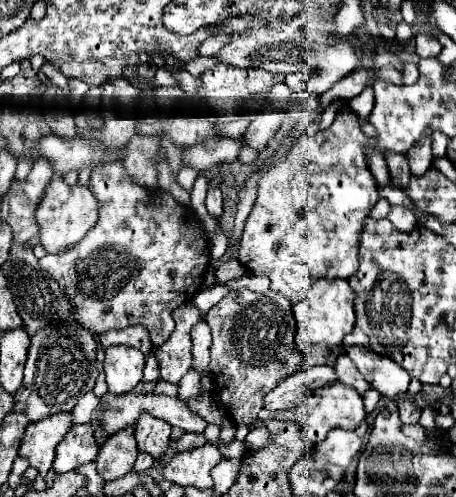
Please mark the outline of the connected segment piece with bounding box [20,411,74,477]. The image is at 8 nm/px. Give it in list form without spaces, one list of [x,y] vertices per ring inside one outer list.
[[[68,411],[68,413],[56,413],[26,427],[26,435],[20,445],[20,455],[26,457],[42,477],[46,477],[46,473],[52,469],[52,461],[56,457],[56,445],[72,429],[72,423],[74,415]]]

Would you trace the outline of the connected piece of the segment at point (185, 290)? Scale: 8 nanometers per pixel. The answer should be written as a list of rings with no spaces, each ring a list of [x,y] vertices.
[[[120,161],[96,165],[88,187],[100,201],[98,223],[68,253],[42,257],[40,267],[60,283],[64,293],[68,293],[76,309],[76,319],[84,327],[94,333],[104,333],[110,329],[144,325],[150,331],[152,343],[158,347],[174,329],[172,311],[176,305],[190,301],[204,285],[206,271],[210,267],[210,245],[206,231],[196,215],[182,207],[166,189],[146,189],[136,185]]]

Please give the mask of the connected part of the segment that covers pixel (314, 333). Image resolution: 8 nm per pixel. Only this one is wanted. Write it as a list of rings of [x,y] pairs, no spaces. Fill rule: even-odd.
[[[320,277],[312,289],[308,291],[306,299],[302,299],[300,303],[296,303],[292,307],[294,317],[296,317],[296,347],[304,349],[310,345],[326,345],[326,347],[338,347],[342,345],[342,339],[346,333],[352,331],[354,323],[356,323],[356,313],[354,313],[354,299],[356,293],[350,287],[350,283],[342,277],[334,277],[334,279],[326,279]]]

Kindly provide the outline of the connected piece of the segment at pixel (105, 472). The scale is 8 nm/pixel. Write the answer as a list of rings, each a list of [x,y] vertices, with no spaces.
[[[134,427],[118,431],[100,447],[96,457],[98,473],[104,477],[104,481],[116,481],[134,469],[136,455],[138,447],[134,439]]]

